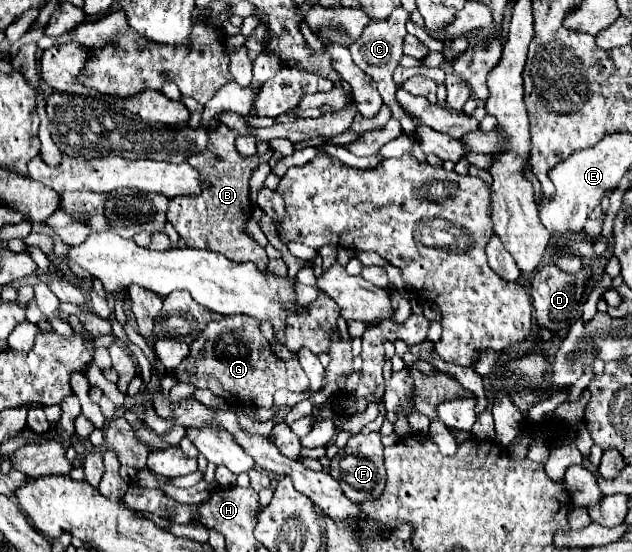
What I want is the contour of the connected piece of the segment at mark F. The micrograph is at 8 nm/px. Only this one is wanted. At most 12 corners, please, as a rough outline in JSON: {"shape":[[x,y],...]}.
{"shape":[[380,434],[350,436],[330,474],[360,504],[386,484]]}

